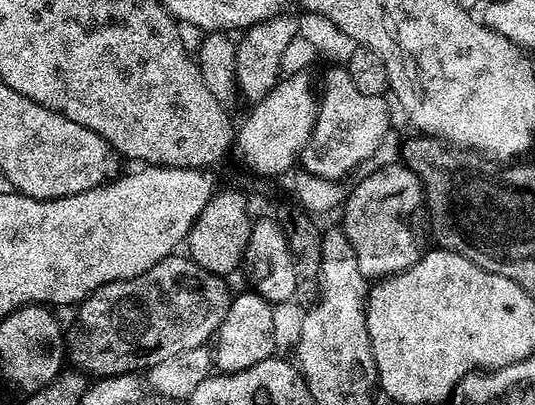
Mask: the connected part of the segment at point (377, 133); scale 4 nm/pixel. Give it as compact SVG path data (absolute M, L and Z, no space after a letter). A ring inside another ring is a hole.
M346 67L333 69L327 76L323 96L321 92L317 100L311 139L301 153L302 171L328 178L343 178L339 176L347 176L358 164L365 163L387 136L387 127L391 124L387 102L381 96L361 94L361 90L353 86L353 78L349 78Z

